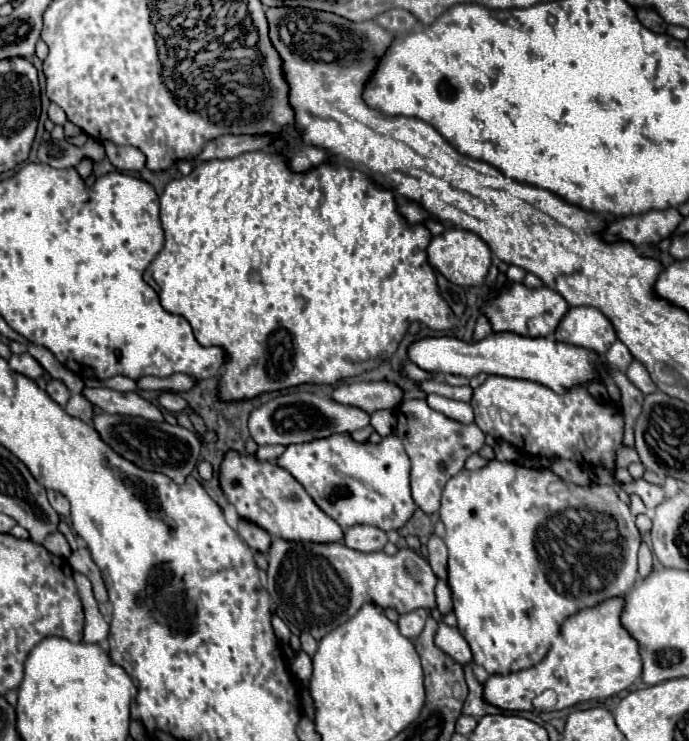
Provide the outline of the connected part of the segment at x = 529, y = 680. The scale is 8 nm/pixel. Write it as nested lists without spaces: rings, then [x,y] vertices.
[[[610,598],[566,618],[558,636],[552,640],[548,654],[536,666],[512,674],[488,676],[484,682],[484,700],[500,710],[520,712],[532,710],[532,700],[544,690],[554,690],[558,696],[554,710],[562,710],[626,690],[640,676],[642,660],[636,640],[620,626],[622,604],[620,598]]]

